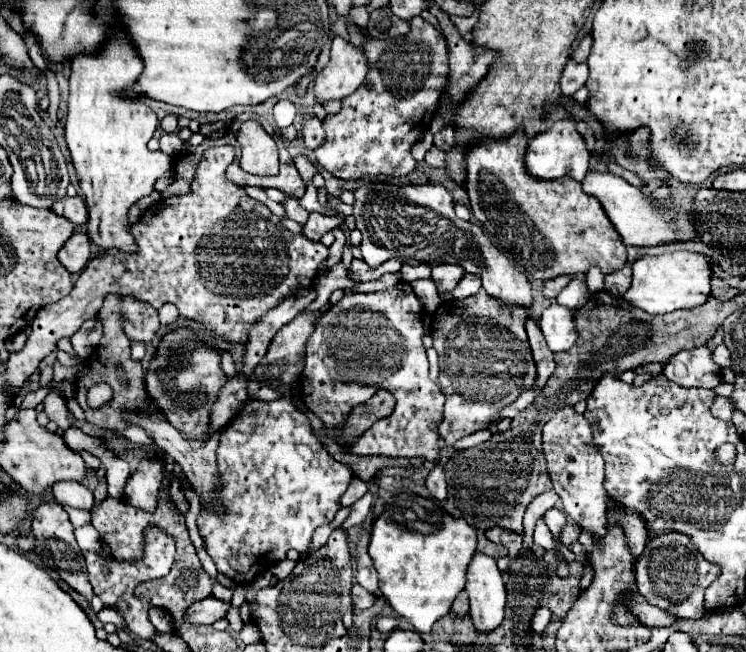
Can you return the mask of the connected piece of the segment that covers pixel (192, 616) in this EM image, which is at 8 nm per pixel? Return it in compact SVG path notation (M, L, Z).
M207 597L189 607L189 611L185 613L185 621L195 623L195 625L211 625L211 623L223 619L227 615L227 611L229 611L229 603L225 603L217 597Z

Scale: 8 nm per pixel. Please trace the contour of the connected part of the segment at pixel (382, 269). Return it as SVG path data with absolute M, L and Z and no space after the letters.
M353 259L347 277L349 277L351 281L357 281L357 283L359 283L359 281L373 281L373 279L379 279L383 273L395 273L397 267L391 267L391 263L395 263L395 261L385 261L383 265L379 265L377 269L373 269L373 267L365 265L365 261Z

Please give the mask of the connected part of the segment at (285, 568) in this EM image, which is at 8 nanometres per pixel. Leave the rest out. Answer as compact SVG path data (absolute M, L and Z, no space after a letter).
M285 559L285 561L279 561L279 563L275 563L269 571L271 571L271 575L275 577L275 579L285 579L291 571L293 571L293 567L295 567L297 563L295 561L289 561L289 559Z

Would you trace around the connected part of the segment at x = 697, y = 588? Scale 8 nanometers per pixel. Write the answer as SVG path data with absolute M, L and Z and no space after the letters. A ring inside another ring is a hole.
M667 533L647 543L645 551L641 553L635 565L635 573L637 573L637 589L651 605L679 619L681 617L701 619L705 615L703 593L711 585L711 581L715 581L721 575L721 569L705 561L687 535Z

